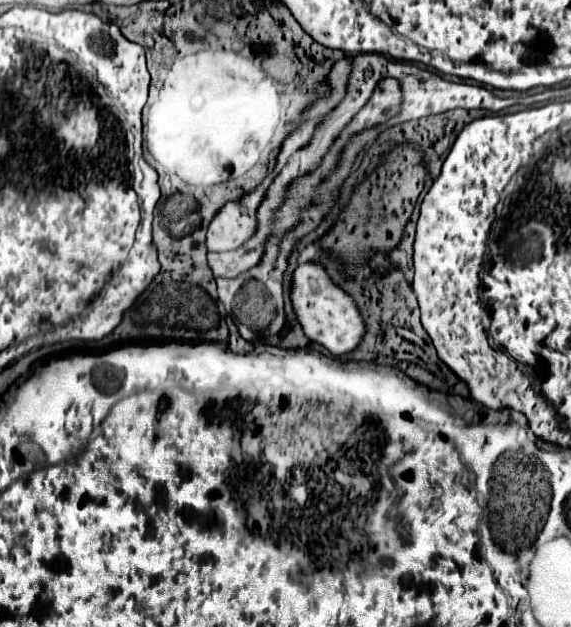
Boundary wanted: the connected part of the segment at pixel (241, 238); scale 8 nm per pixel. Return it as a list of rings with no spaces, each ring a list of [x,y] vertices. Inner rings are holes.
[[[267,178],[255,192],[245,194],[239,202],[229,202],[219,210],[209,224],[207,250],[225,252],[241,248],[257,230],[257,210],[265,200],[271,178]]]

